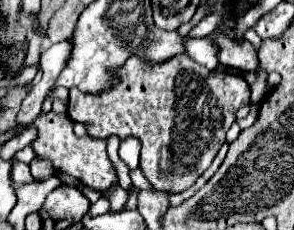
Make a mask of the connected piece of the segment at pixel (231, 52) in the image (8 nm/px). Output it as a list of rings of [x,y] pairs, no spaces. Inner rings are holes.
[[[214,34],[214,36],[220,44],[220,56],[218,58],[220,58],[222,66],[236,68],[236,70],[242,70],[242,72],[256,70],[258,56],[256,56],[256,50],[250,42],[242,40],[240,44],[236,44],[226,36],[220,36],[220,34]]]

